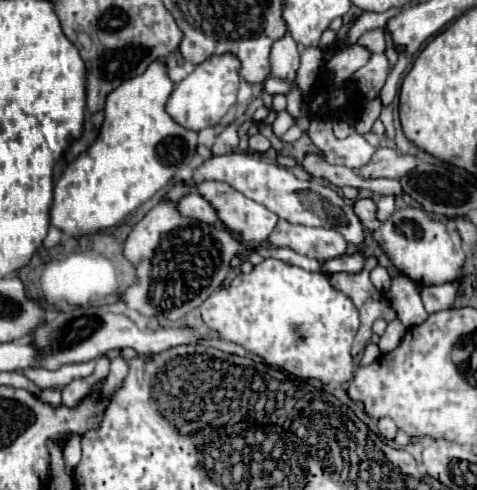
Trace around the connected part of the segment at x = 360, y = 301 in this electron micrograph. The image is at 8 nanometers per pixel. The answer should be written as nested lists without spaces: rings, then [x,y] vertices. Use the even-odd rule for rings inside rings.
[[[369,256],[363,272],[359,272],[359,274],[331,274],[329,276],[333,288],[337,288],[345,296],[349,296],[361,316],[361,328],[353,342],[353,356],[357,356],[371,340],[371,334],[373,334],[371,326],[375,320],[383,318],[383,320],[391,322],[397,316],[395,310],[391,308],[389,300],[385,298],[385,294],[379,292],[369,280],[369,272],[375,266],[377,266],[377,258]]]

